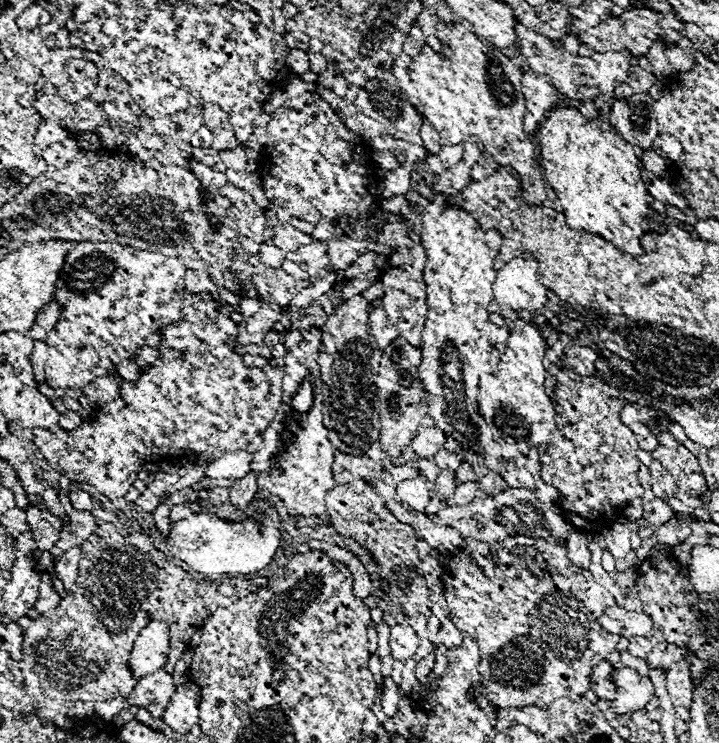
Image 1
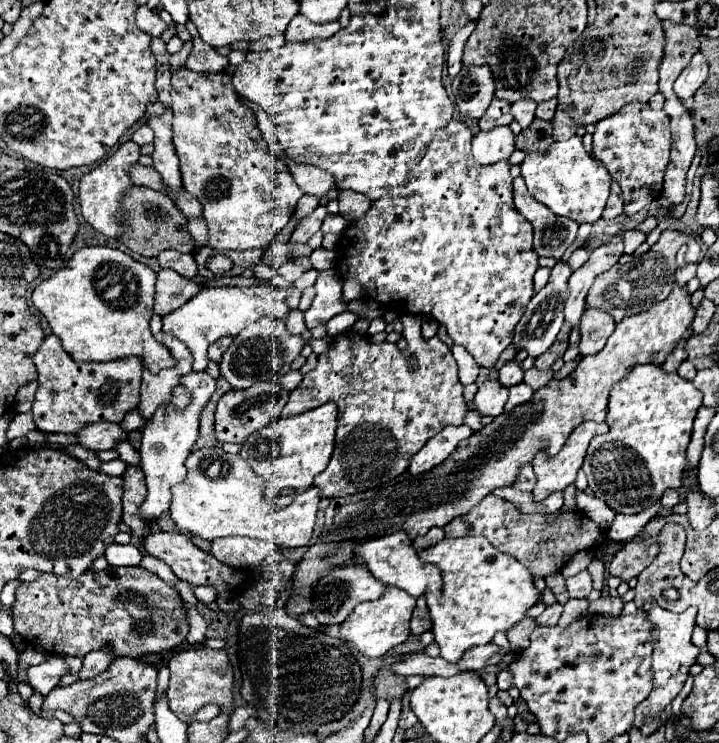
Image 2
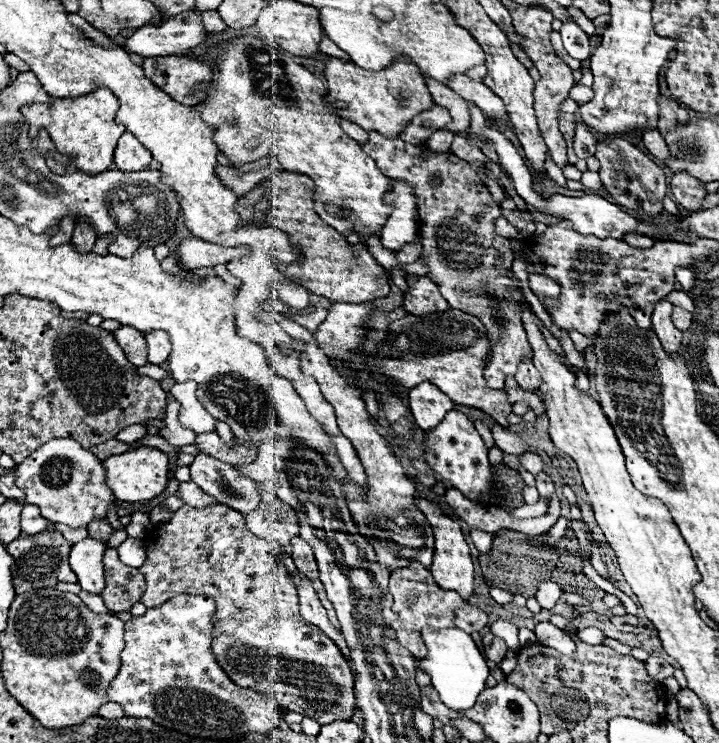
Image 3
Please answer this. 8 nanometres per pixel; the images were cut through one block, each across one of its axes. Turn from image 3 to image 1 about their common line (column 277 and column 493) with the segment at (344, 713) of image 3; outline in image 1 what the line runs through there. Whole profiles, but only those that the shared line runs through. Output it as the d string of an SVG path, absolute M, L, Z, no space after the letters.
M508 538L508 540L500 540L500 542L490 544L488 556L478 554L478 552L474 552L474 550L468 550L466 554L458 554L458 556L454 554L450 566L446 566L446 568L448 568L448 572L444 572L442 578L444 578L444 586L446 586L446 588L444 588L444 600L446 600L446 608L448 608L448 618L462 630L464 636L470 636L470 638L474 638L474 640L478 642L478 646L480 646L480 650L482 650L480 676L482 676L484 680L488 680L488 682L494 682L494 684L484 684L484 686L486 686L488 694L494 698L492 702L494 702L496 706L500 706L500 708L510 708L510 706L512 706L512 708L522 708L522 706L528 706L528 704L546 708L546 706L548 706L554 698L558 698L558 696L584 694L584 692L590 690L590 678L588 678L590 670L592 670L600 660L604 660L610 652L616 650L618 636L616 636L616 634L608 634L608 632L600 626L600 622L598 622L600 614L602 614L606 608L610 608L610 606L616 604L614 596L612 596L604 586L600 586L600 584L594 580L594 576L592 576L590 570L580 570L580 566L578 566L578 568L572 566L570 560L568 560L568 556L566 556L566 548L564 548L564 544L560 544L560 542L546 542L546 540L540 540L540 548L532 548L532 546L518 546L518 544L514 542L514 538Z

